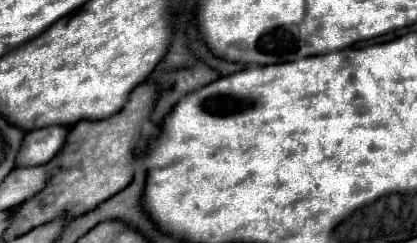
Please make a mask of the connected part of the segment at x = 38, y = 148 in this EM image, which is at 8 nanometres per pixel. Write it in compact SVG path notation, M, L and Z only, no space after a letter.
M60 125L28 131L24 137L24 147L20 147L20 155L16 157L16 167L48 163L66 143L68 131L70 127L60 127Z

